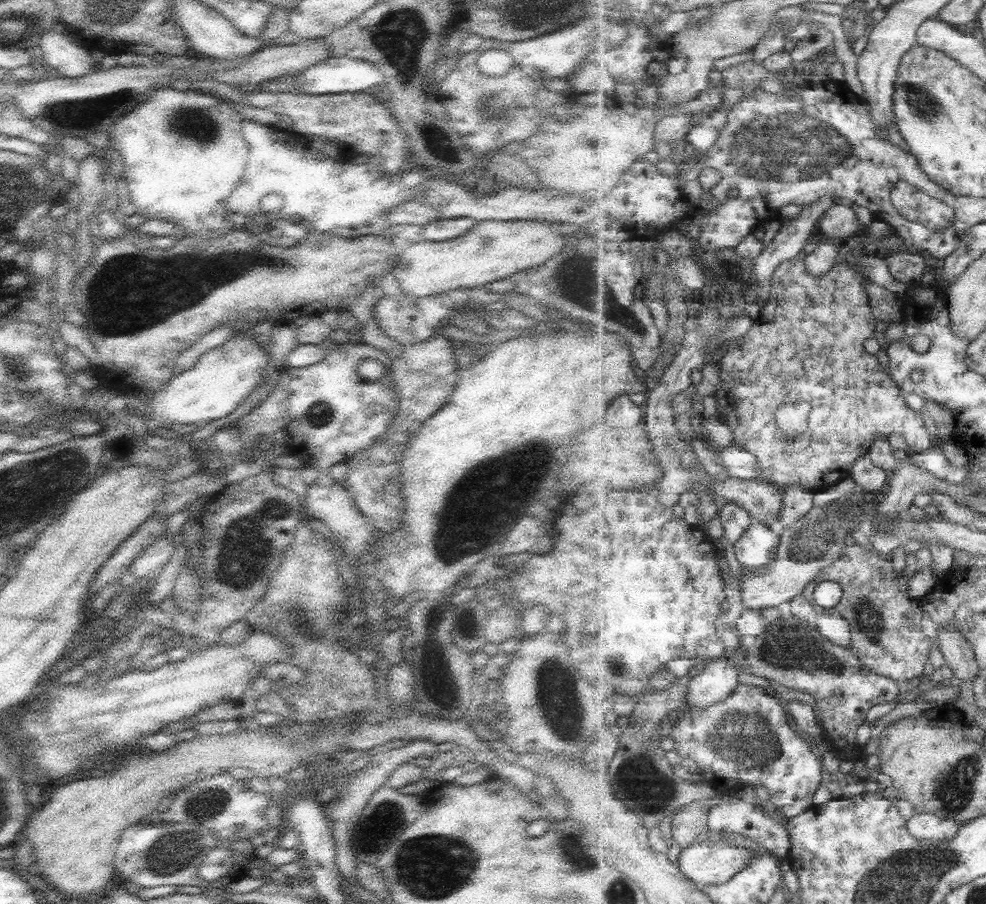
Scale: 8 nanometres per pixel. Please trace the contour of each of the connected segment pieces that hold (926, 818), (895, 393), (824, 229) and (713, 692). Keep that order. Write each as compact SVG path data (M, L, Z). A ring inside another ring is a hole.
M931 812L917 813L908 821L908 830L917 840L942 841L959 834L961 824L954 819L945 819Z
M797 256L789 260L784 260L773 274L773 280L771 282L773 285L771 300L769 300L767 306L765 305L763 307L761 316L753 320L751 328L742 338L743 342L741 342L740 348L728 349L722 352L724 355L718 362L720 366L718 370L720 383L714 394L717 401L717 408L720 409L718 417L732 430L732 442L752 452L757 457L760 472L762 472L762 478L764 478L765 483L773 483L782 489L793 485L793 483L802 486L805 490L816 491L827 489L829 486L847 480L847 478L851 476L851 468L853 468L853 465L862 456L870 452L873 443L875 443L877 439L883 436L891 436L891 434L900 434L906 441L907 447L905 450L913 451L917 454L927 452L929 448L933 446L933 444L931 444L932 434L929 433L927 426L925 426L923 416L921 416L919 412L911 410L910 406L906 404L900 384L897 384L888 366L881 365L881 362L879 362L877 358L867 356L865 353L865 342L867 342L869 338L874 338L873 332L875 332L875 323L877 321L875 314L872 312L872 306L869 304L867 290L865 290L866 282L869 281L866 281L865 278L861 276L861 270L859 270L857 266L853 266L853 264L849 264L849 261L845 258L837 262L834 268L831 268L825 276L819 276L819 278L813 276L813 274L808 271L805 266L805 258ZM791 402L810 402L812 406L807 430L803 433L798 433L795 437L791 437L781 430L776 420L779 408L784 404L791 404Z
M843 204L833 205L824 212L818 222L818 236L824 238L847 238L857 232L863 232L864 228L857 219L853 208Z
M727 656L710 661L703 670L693 673L689 682L686 708L720 703L731 696L739 685L739 670Z

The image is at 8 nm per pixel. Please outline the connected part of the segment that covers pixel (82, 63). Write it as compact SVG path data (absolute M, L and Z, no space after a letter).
M52 29L41 35L38 47L41 49L38 63L58 70L60 77L79 78L99 70L100 61L95 58L95 52L89 54L85 48Z

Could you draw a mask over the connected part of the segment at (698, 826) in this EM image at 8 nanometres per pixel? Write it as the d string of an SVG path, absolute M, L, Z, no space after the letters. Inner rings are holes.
M698 801L678 811L672 818L672 838L681 849L705 841L709 833L709 806Z

